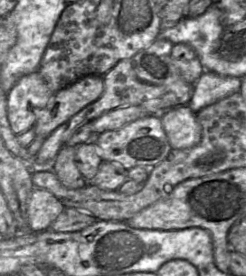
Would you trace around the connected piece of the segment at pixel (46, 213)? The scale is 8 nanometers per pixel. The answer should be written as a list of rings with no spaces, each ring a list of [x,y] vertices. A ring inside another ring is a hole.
[[[35,187],[28,202],[28,223],[32,232],[48,230],[65,206],[50,191]]]

